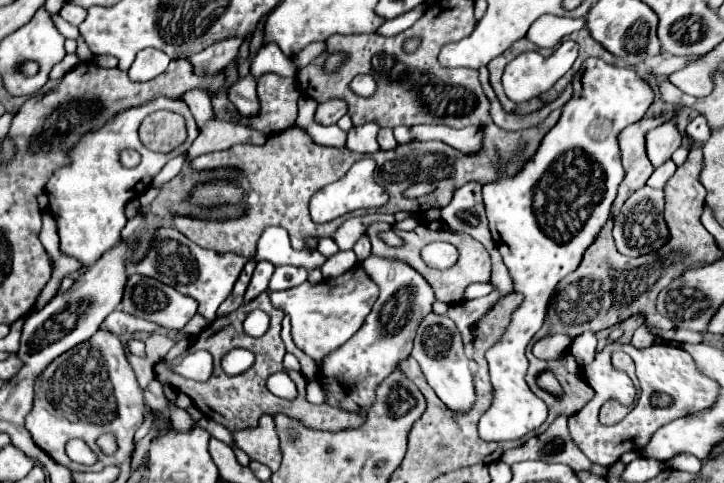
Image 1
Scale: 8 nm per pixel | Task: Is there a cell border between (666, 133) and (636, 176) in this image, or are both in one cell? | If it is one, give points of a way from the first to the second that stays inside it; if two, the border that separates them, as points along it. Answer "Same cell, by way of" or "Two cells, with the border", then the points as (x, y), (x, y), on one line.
Two cells, with the border (654, 168), (647, 156), (647, 132), (657, 128), (657, 126), (661, 126), (661, 124), (672, 121)

